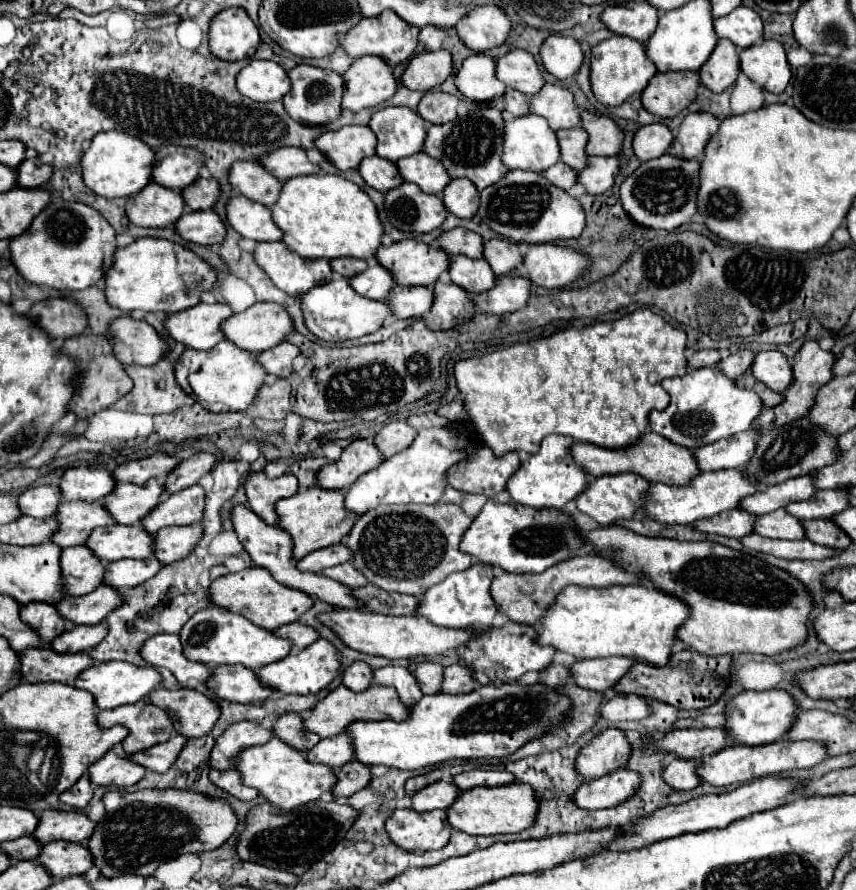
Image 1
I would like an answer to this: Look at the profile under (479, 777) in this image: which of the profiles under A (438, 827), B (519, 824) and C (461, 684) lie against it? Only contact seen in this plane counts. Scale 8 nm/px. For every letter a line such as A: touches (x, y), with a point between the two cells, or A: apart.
A: apart
B: touches (488, 786)
C: apart

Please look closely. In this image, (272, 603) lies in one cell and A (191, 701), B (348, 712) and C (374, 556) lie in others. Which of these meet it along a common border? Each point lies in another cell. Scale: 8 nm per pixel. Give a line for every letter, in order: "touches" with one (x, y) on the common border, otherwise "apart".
A: apart
B: apart
C: apart

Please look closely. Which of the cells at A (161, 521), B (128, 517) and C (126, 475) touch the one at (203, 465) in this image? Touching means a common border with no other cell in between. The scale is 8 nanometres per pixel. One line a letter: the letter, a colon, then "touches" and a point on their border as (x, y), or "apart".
A: touches (182, 489)
B: touches (165, 487)
C: touches (172, 471)

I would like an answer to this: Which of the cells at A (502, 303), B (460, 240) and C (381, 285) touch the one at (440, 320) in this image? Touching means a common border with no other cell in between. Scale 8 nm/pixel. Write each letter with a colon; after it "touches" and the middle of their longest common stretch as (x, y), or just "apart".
A: touches (473, 304)
B: apart
C: apart

